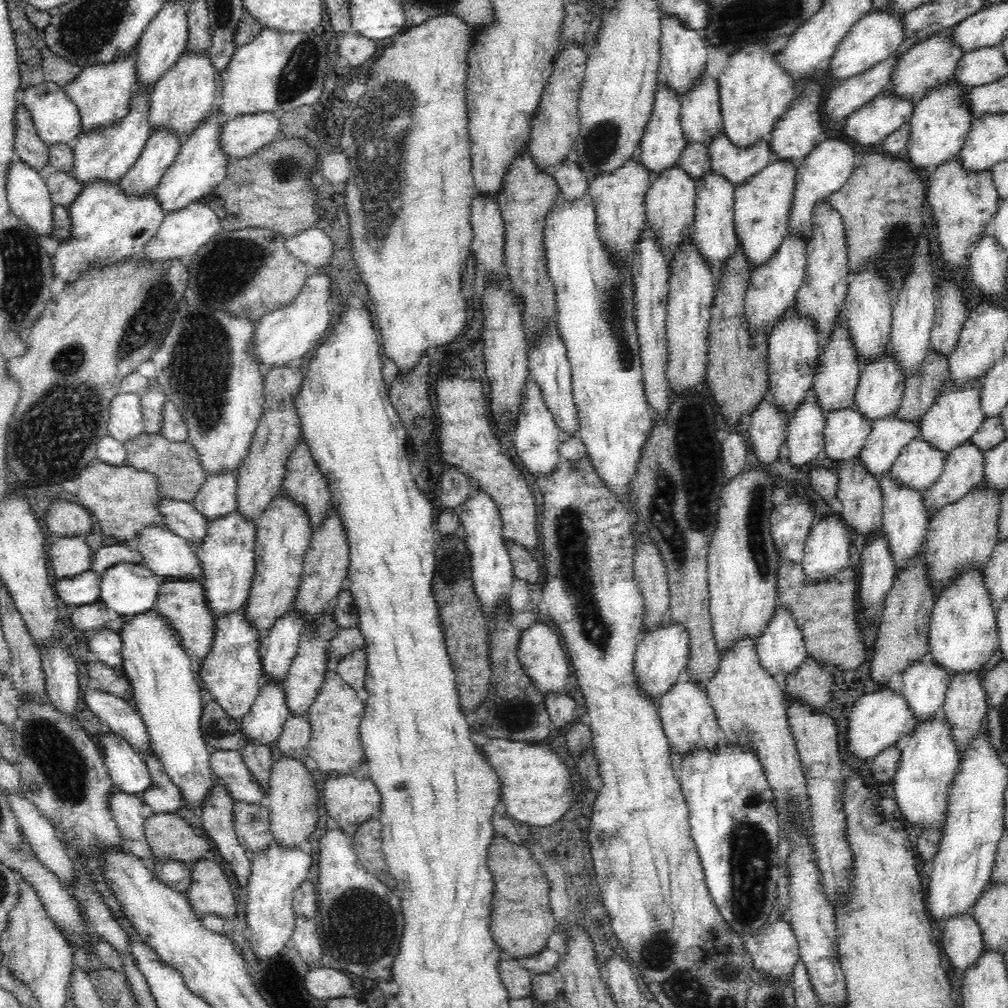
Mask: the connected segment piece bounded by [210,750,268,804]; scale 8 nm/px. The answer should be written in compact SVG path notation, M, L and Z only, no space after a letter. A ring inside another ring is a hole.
M217 750L211 755L211 772L226 781L232 799L251 803L267 803L262 785L258 785L239 750Z

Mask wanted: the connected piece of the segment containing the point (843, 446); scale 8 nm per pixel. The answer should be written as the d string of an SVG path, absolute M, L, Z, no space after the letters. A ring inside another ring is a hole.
M856 401L836 407L825 414L824 440L826 455L835 468L846 459L860 454L872 430L872 420L856 405Z

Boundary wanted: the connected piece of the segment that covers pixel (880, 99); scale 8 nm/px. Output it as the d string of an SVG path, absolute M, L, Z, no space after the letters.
M886 88L851 112L844 120L841 132L856 145L882 144L891 132L911 119L915 103L910 97Z

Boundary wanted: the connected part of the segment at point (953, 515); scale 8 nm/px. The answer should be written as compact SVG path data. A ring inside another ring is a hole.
M986 481L954 502L941 506L927 526L926 543L928 573L932 579L934 596L951 579L951 576L968 563L978 563L985 568L986 561L998 537L998 518L1003 490L989 486Z

